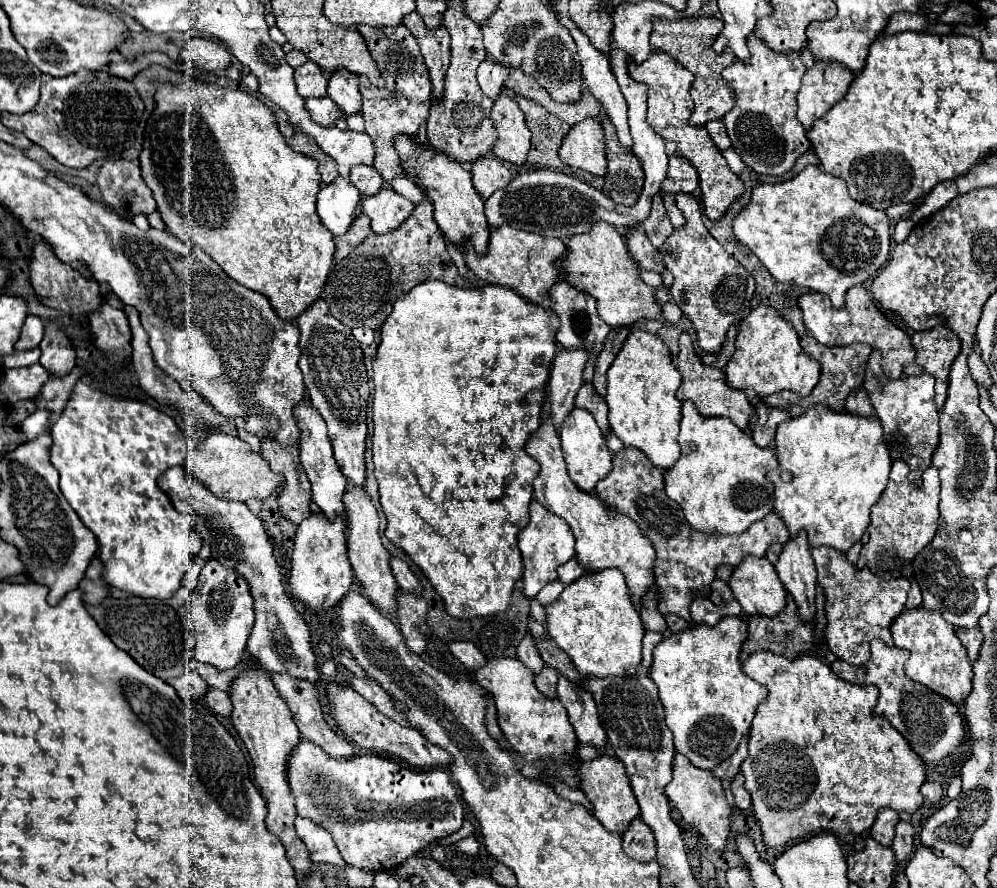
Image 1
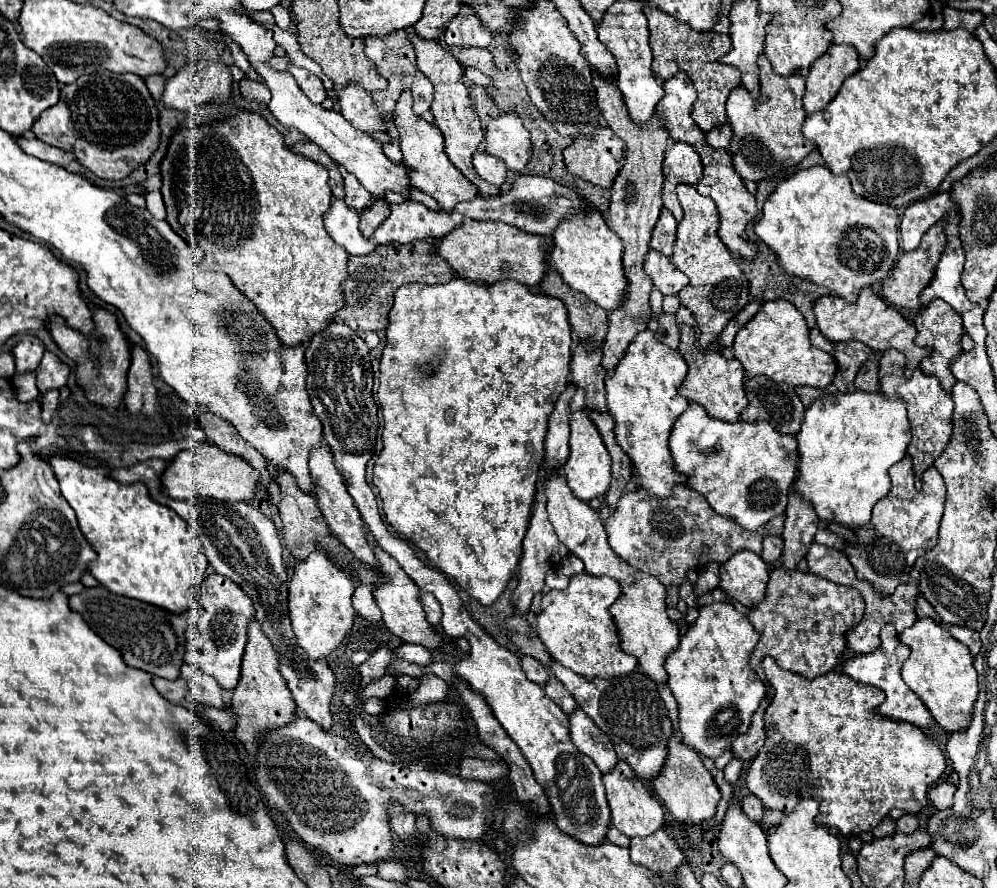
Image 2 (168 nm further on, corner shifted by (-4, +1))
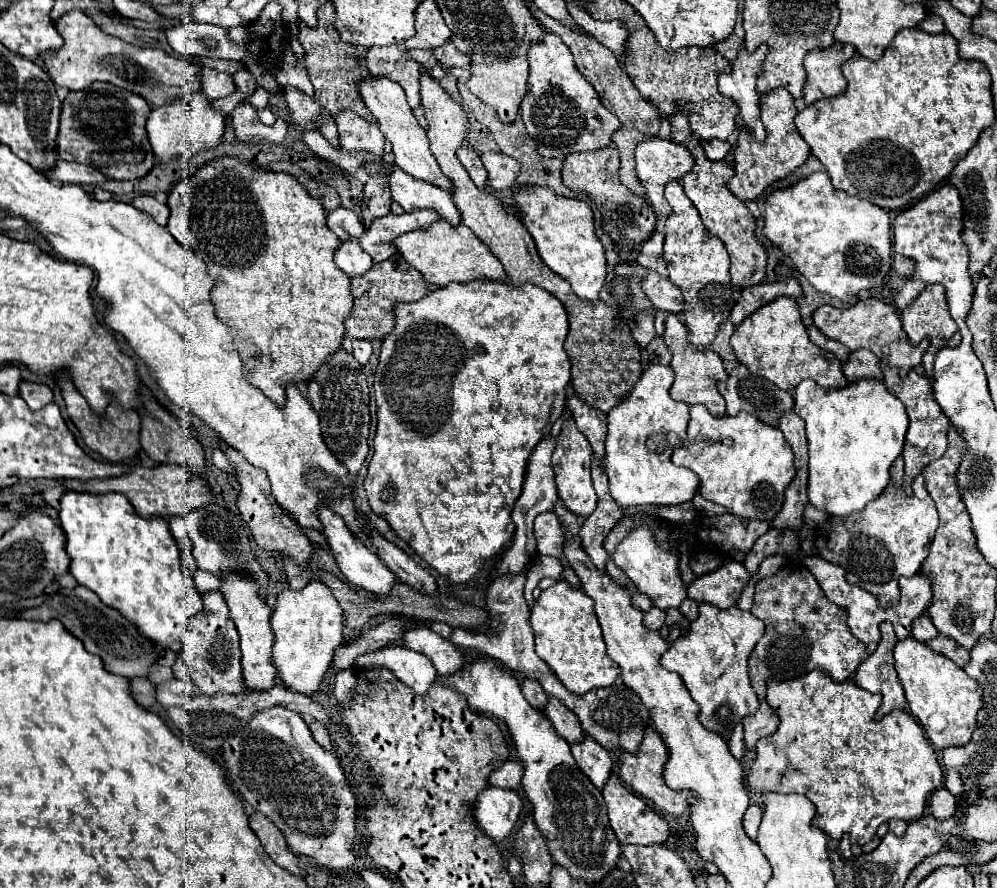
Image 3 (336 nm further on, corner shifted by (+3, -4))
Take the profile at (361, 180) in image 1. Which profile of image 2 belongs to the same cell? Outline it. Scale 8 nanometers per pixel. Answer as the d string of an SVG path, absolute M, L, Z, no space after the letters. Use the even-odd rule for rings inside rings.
M350 174L344 178L344 186L346 186L346 198L344 198L344 202L360 214L370 204L372 194Z

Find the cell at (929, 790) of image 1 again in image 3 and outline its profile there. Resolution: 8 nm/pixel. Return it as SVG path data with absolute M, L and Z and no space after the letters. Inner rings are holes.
M941 787L941 789L933 791L933 795L929 799L929 807L931 807L931 815L935 819L949 819L957 811L957 799L945 787Z

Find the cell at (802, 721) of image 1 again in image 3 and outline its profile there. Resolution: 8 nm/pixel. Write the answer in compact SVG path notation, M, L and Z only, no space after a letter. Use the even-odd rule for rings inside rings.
M811 671L789 681L769 681L767 703L779 715L779 727L771 737L757 741L757 759L745 773L747 789L753 795L805 793L817 807L815 827L837 841L849 833L851 843L857 845L869 843L875 837L877 827L887 819L897 817L913 821L923 815L925 799L939 787L943 771L937 763L935 749L923 737L921 725L917 725L911 715L895 711L883 721L873 721L873 715L881 705L879 695L849 681L835 683L821 671Z

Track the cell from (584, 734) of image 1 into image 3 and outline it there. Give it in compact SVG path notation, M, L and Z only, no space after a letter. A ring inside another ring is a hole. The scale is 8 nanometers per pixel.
M583 737L583 741L571 745L571 753L581 771L593 781L597 789L601 789L613 767L613 759L607 749L603 749L593 737Z

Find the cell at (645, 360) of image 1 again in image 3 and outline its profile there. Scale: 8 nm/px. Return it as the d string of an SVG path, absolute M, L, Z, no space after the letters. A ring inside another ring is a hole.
M647 363L647 367L641 371L641 377L633 391L615 405L609 415L609 431L605 439L605 465L607 465L607 477L609 477L609 491L613 499L621 507L639 507L639 505L681 505L685 501L691 501L699 479L693 471L677 467L671 463L673 449L681 445L681 437L685 437L685 427L689 421L689 405L673 401L669 397L669 389L675 381L675 373L669 365L659 363Z

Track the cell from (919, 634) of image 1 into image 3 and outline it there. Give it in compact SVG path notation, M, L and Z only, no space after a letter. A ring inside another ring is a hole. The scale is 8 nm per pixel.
M913 635L895 643L895 671L905 689L909 711L937 749L963 745L971 739L977 723L975 715L981 707L981 693L975 679L967 677L959 665L917 641Z

